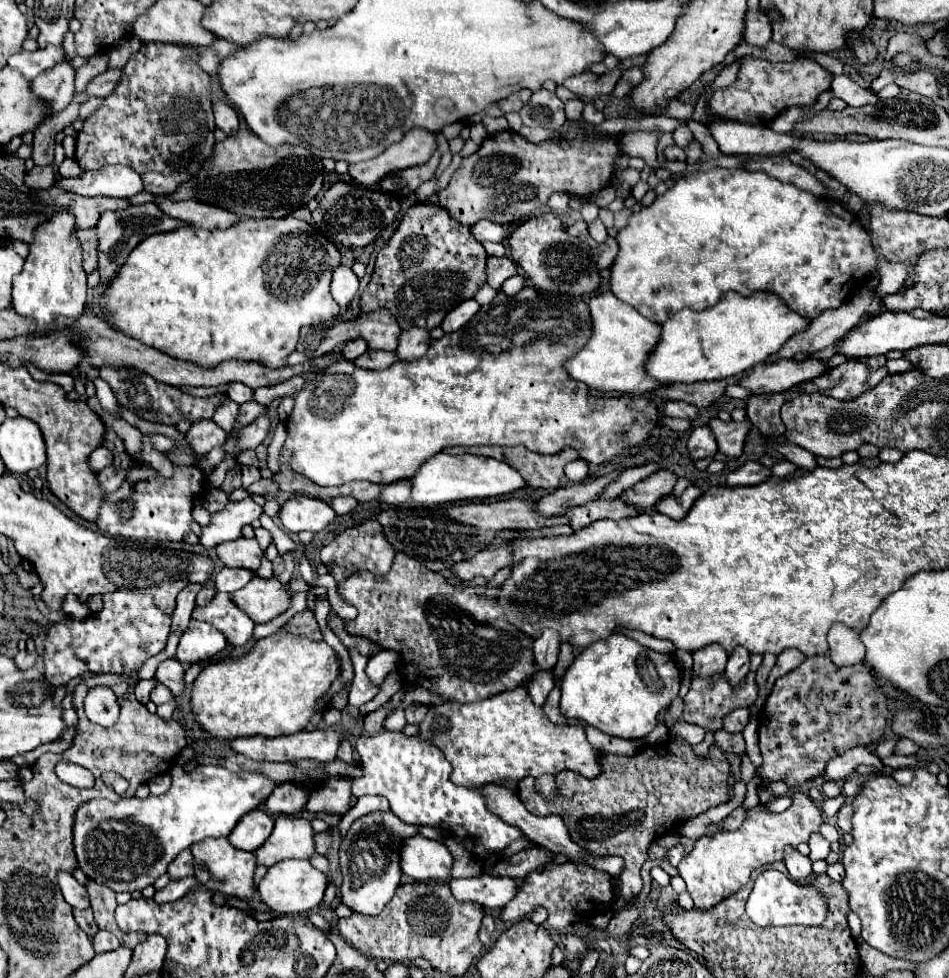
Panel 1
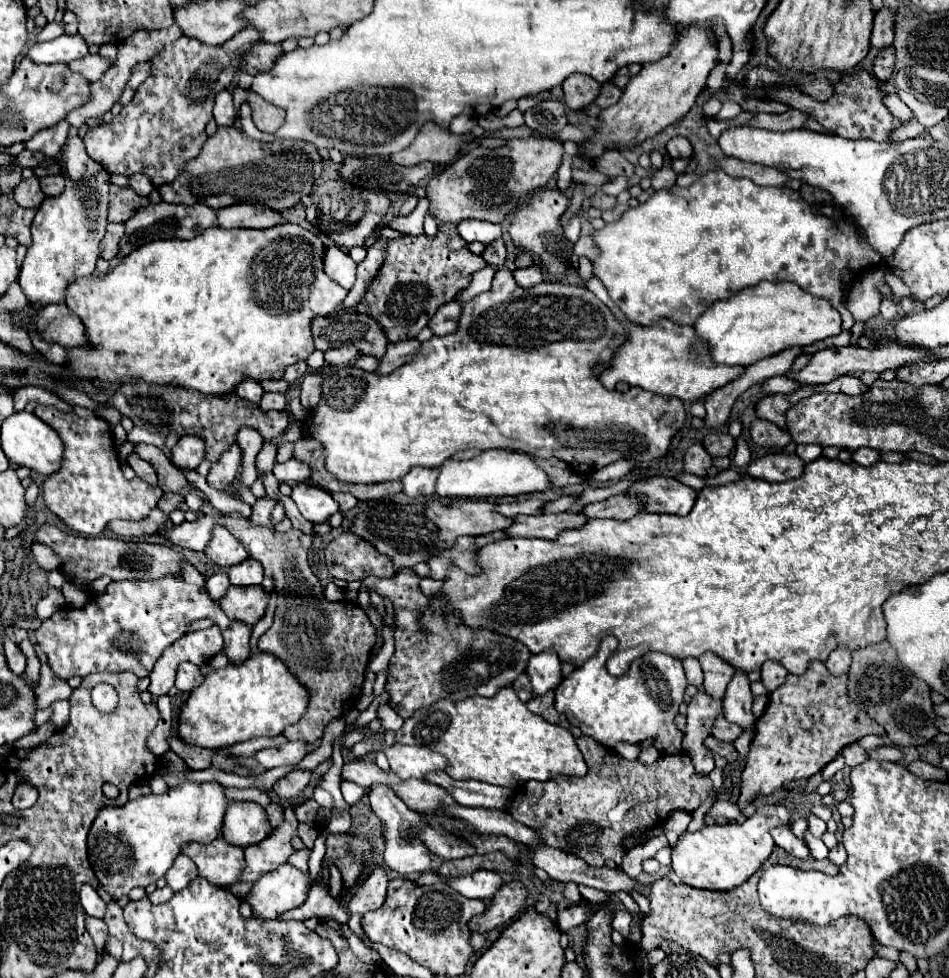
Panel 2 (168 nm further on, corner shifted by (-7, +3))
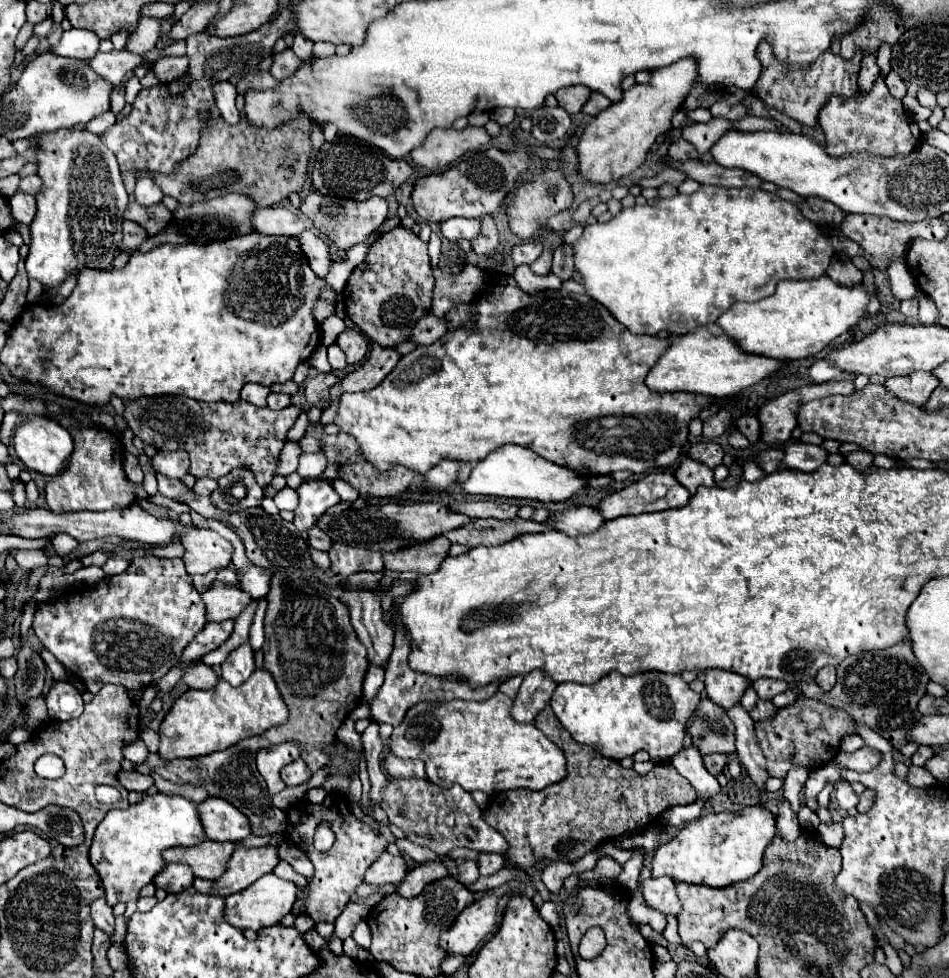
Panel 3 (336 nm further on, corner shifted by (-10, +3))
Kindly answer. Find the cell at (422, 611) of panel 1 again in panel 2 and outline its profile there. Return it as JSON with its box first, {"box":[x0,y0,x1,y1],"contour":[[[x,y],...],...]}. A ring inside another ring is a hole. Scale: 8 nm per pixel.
{"box":[387,568,531,718],"contour":[[[403,568],[395,578],[395,654],[389,664],[389,678],[387,678],[387,690],[391,694],[391,708],[401,714],[403,718],[411,716],[415,710],[435,704],[437,700],[449,698],[449,700],[465,700],[471,696],[495,696],[501,688],[511,686],[527,668],[527,662],[531,658],[531,650],[521,644],[515,638],[497,634],[487,628],[469,628],[463,624],[461,614],[451,606],[449,598],[439,594],[439,598],[425,596],[419,582],[421,576],[417,576],[411,568]]]}

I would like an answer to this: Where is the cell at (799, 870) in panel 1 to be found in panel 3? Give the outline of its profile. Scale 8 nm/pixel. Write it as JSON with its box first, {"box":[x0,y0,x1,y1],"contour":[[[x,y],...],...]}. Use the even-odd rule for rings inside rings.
{"box":[776,798,800,842],"contour":[[[782,798],[778,802],[778,814],[776,814],[776,828],[782,836],[786,836],[786,840],[794,842],[798,832],[800,832],[800,824],[796,818],[796,812],[790,808],[790,802],[786,798]]]}

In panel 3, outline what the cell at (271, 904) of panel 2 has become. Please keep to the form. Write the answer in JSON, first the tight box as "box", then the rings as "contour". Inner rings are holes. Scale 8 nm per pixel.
{"box":[224,874,296,932],"contour":[[[266,874],[262,878],[258,878],[254,884],[250,884],[246,890],[232,894],[224,900],[224,916],[228,924],[234,924],[240,930],[254,930],[258,932],[260,928],[268,928],[268,926],[276,926],[292,908],[294,900],[296,900],[296,884],[282,880],[274,874]]]}

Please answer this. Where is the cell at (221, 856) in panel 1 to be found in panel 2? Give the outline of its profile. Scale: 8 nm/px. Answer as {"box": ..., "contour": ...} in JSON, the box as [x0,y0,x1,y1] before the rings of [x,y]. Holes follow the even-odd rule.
{"box":[183,838,247,886],"contour":[[[225,838],[209,844],[189,842],[183,846],[183,854],[191,856],[199,868],[199,876],[217,886],[231,886],[241,880],[247,866],[241,846],[229,844]]]}

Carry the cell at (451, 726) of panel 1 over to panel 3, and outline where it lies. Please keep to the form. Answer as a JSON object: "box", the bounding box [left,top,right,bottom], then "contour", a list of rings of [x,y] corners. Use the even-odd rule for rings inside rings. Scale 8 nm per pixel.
{"box":[390,692,566,792],"contour":[[[496,692],[492,698],[484,702],[418,702],[410,706],[404,714],[404,720],[394,728],[390,738],[390,750],[400,758],[420,758],[426,764],[426,780],[436,784],[438,788],[450,788],[452,784],[460,784],[466,792],[504,792],[516,788],[542,790],[548,784],[554,784],[566,776],[566,760],[564,752],[558,750],[536,726],[516,724],[510,720],[512,700]]]}

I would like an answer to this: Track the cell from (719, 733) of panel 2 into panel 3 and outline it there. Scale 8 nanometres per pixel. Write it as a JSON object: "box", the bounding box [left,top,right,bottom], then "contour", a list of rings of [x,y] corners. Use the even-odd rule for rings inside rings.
{"box":[688,698,734,754],"contour":[[[702,698],[692,722],[688,724],[692,744],[700,754],[734,754],[734,724],[726,710],[708,698]]]}

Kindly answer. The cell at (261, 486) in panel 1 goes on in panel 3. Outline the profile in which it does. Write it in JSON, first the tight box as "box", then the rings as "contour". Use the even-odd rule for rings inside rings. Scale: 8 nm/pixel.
{"box":[298,452,326,478],"contour":[[[322,452],[316,454],[302,454],[300,456],[300,466],[298,466],[298,474],[302,478],[320,478],[326,470],[326,456]]]}

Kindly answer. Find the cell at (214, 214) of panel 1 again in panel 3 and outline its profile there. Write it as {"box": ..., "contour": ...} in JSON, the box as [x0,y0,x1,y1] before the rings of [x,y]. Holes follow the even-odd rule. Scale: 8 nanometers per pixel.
{"box":[252,206,306,236],"contour":[[[282,206],[258,208],[252,222],[254,228],[266,236],[298,236],[302,230],[306,230],[306,224]]]}

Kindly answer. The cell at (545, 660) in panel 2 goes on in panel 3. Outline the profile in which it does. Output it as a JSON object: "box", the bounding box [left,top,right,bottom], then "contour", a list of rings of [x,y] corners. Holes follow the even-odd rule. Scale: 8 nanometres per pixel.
{"box":[510,672,556,724],"contour":[[[530,672],[518,688],[510,716],[518,724],[534,724],[534,716],[550,702],[554,690],[556,684],[544,672]]]}

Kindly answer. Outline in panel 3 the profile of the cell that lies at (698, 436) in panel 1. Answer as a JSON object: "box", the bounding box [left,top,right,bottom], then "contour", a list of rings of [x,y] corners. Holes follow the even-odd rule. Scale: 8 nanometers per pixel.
{"box":[674,458,716,494],"contour":[[[684,458],[680,462],[674,476],[690,494],[694,494],[698,486],[716,486],[712,470],[706,468],[704,464],[698,464],[696,460],[688,460],[688,458]]]}

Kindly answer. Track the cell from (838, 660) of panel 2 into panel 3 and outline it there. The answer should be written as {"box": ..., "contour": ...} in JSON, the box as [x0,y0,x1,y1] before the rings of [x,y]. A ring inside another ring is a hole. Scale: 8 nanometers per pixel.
{"box":[816,666,836,692],"contour":[[[826,666],[826,668],[822,668],[822,670],[818,670],[818,674],[816,674],[816,684],[824,690],[824,692],[830,692],[832,688],[834,688],[834,684],[836,684],[836,668],[834,666]]]}

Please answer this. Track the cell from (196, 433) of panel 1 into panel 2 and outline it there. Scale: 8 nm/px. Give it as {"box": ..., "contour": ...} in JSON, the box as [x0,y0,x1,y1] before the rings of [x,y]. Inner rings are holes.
{"box":[171,434,205,468],"contour":[[[197,434],[183,436],[171,450],[171,460],[179,468],[197,468],[205,458],[205,438]]]}

